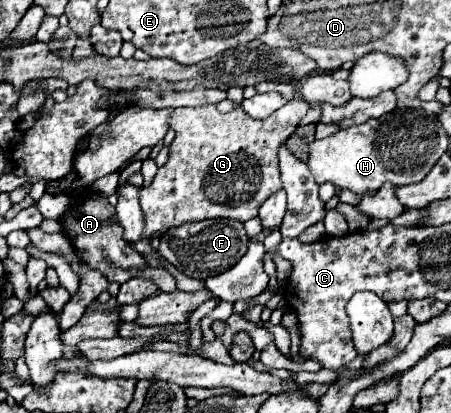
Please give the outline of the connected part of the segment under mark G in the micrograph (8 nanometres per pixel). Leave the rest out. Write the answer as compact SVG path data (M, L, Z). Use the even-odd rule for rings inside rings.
M291 100L265 120L255 120L235 108L227 114L219 112L215 104L205 104L203 108L177 108L169 116L169 126L175 130L175 140L169 146L169 160L157 170L149 188L141 188L141 206L145 212L145 238L155 232L167 232L173 226L185 222L197 222L207 218L235 218L247 222L257 216L261 204L277 190L281 190L277 148L287 136L293 134L299 120L307 114L309 106L305 100Z

